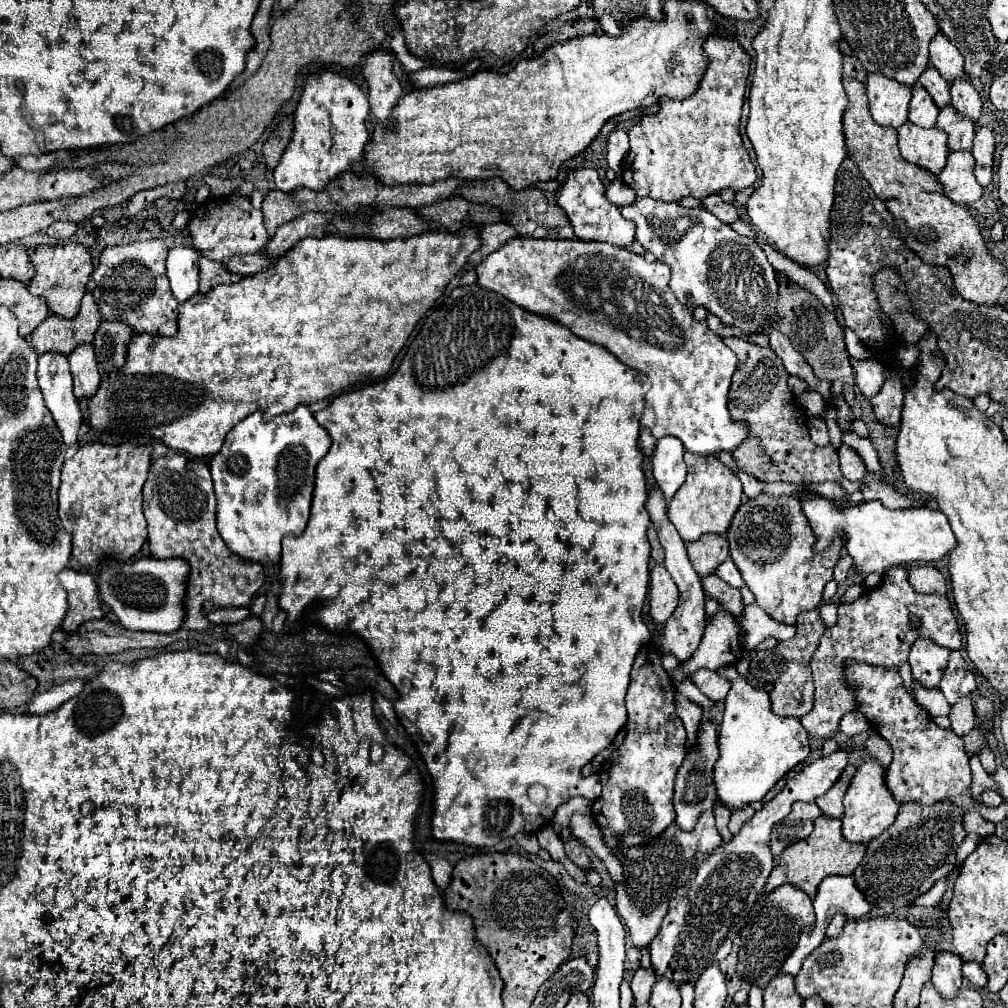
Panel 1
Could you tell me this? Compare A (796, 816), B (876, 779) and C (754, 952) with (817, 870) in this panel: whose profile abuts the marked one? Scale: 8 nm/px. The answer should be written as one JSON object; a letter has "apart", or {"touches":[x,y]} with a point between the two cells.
{"A":{"touches":[800,839]},"B":{"touches":[846,839]},"C":{"touches":[792,885]}}

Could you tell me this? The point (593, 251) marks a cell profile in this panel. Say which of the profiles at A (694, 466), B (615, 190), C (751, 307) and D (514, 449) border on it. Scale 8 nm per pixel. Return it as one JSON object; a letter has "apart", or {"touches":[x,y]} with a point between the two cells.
{"A":{"touches":[700,455]},"B":"apart","C":{"touches":[669,281]},"D":{"touches":[580,337]}}

